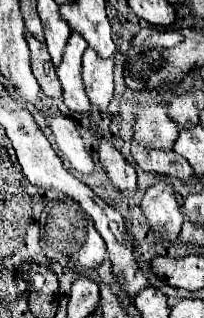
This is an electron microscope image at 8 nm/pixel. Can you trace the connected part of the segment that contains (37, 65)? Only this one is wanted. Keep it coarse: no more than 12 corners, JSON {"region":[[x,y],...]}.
{"region":[[26,35],[32,73],[48,97],[60,97],[56,67],[46,41]]}

